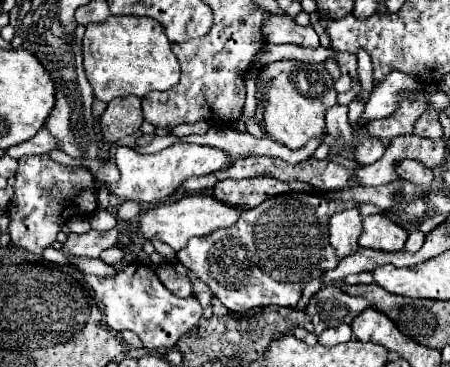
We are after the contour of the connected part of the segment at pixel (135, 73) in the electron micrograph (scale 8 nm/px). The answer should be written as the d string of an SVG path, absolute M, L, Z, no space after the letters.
M108 17L102 23L90 23L82 41L84 71L94 89L94 97L108 103L116 97L146 97L150 91L168 91L180 79L178 59L158 21L148 17Z

